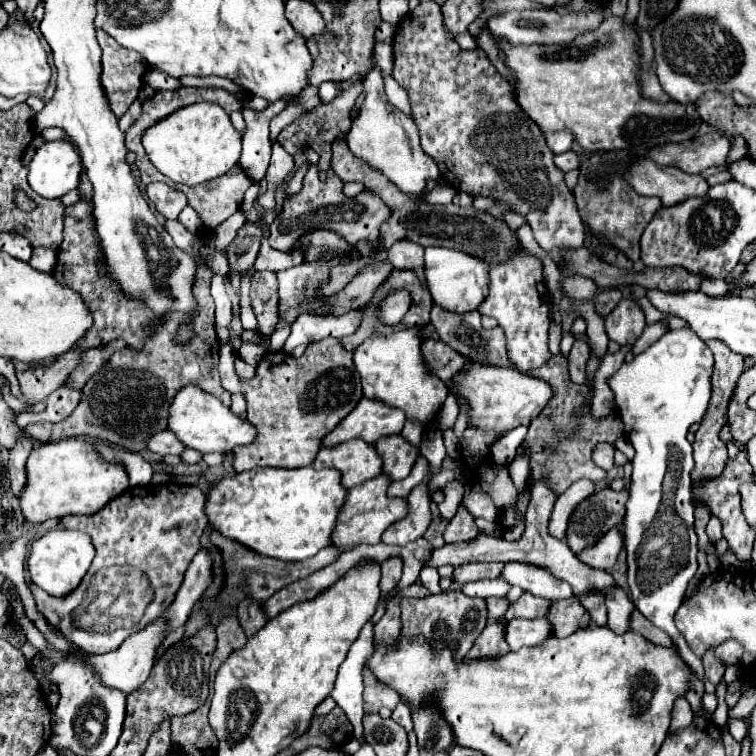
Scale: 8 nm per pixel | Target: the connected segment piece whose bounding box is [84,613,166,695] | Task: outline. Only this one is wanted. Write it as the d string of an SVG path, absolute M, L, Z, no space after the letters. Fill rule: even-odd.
M164 613L158 621L150 623L148 627L144 627L144 631L132 633L132 635L122 643L120 649L116 649L116 651L112 651L112 653L88 655L84 661L86 661L86 665L100 677L102 685L108 685L108 687L112 687L112 689L120 689L122 693L128 695L128 693L132 693L134 689L138 689L138 687L148 679L150 669L152 669L152 665L154 665L154 653L156 653L158 645L164 641L164 629L166 629L164 625L166 625L166 613Z

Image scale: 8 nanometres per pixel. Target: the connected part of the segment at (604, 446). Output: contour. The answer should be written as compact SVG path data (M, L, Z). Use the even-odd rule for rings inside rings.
M600 443L592 451L592 461L602 467L604 471L610 471L614 467L614 447L608 443Z

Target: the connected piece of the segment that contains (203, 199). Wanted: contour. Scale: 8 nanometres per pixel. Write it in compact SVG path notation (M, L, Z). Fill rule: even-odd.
M232 167L222 177L206 181L204 185L186 187L186 185L172 185L186 193L188 205L196 209L204 231L214 231L224 219L240 209L246 189L250 187L250 177L244 173L242 167Z

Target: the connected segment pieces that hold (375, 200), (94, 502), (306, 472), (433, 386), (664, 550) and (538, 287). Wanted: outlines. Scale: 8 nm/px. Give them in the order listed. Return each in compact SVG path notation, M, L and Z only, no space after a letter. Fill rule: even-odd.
M310 165L306 177L304 177L304 187L298 195L294 195L290 201L284 203L284 213L274 219L272 223L272 247L280 251L288 251L294 247L296 239L308 231L314 229L332 229L340 233L348 243L358 243L360 239L370 239L372 243L378 241L378 229L380 223L388 219L390 209L382 203L382 199L374 193L362 191L356 197L346 197L342 191L344 183L336 173L330 169L326 173L326 181L320 181L316 165Z
M64 439L34 447L26 461L26 473L28 481L20 495L20 509L30 523L44 523L64 515L92 515L128 489L124 467L102 463L94 447L84 439Z
M258 467L210 483L204 513L214 531L262 557L304 561L330 545L330 535L346 493L336 469Z
M406 329L386 337L374 335L354 351L354 365L360 373L364 397L402 409L406 419L428 427L436 421L436 415L448 395L448 387L438 377L430 375L424 361L420 361L420 343L418 329Z
M684 327L684 329L676 329L676 331L666 331L666 333L664 333L664 335L662 335L654 345L650 345L644 353L636 355L632 363L624 363L624 365L620 367L620 371L616 371L616 373L610 377L610 381L608 381L608 383L610 383L610 389L612 389L614 395L616 395L616 407L620 409L618 415L620 415L622 421L624 421L624 433L626 433L626 437L630 439L630 443L634 445L634 449L636 449L636 457L634 457L634 461L632 461L634 471L632 471L632 477L630 477L630 489L628 489L630 497L628 497L628 503L626 503L626 517L624 517L624 521L622 521L622 525L624 525L624 549L626 549L626 563L628 563L628 571L626 571L626 573L628 573L628 585L630 585L632 601L634 601L636 609L638 609L638 611L640 611L640 613L642 613L650 623L654 623L658 629L662 629L662 631L666 631L666 633L670 635L677 648L679 648L680 656L703 682L707 693L715 693L716 686L710 682L705 684L704 669L701 658L692 653L686 640L680 631L676 629L676 625L674 625L674 613L676 613L678 607L682 605L684 595L686 595L686 587L688 587L690 579L696 575L696 569L698 569L698 561L696 561L696 553L698 553L698 537L696 537L696 531L694 531L694 505L692 505L692 481L690 481L690 471L694 469L694 459L692 459L692 445L688 443L686 433L688 433L688 427L690 427L692 423L698 423L698 421L702 419L702 415L704 415L704 411L706 411L706 407L708 407L710 393L712 393L712 391L710 391L712 365L714 365L712 351L706 347L706 343L704 343L700 337L696 337L696 333L694 333L690 327Z
M526 253L512 257L508 263L490 269L490 293L478 307L482 315L494 317L504 329L508 339L510 361L522 369L536 369L544 365L552 355L548 351L548 327L550 327L550 295L542 277L542 263ZM542 339L546 339L546 353L542 353Z

